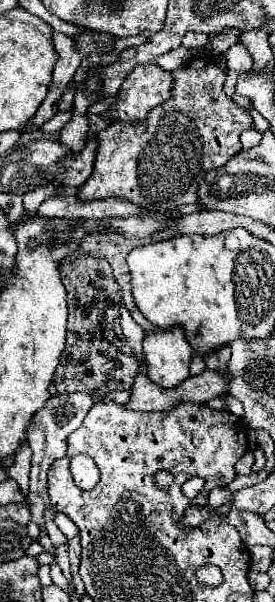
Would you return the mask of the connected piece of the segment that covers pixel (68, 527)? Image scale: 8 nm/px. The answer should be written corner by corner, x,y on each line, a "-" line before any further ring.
55,513
55,517
53,517
53,521
55,521
55,525
61,529
61,533
67,537
67,539
73,539
79,531
77,531
77,525
67,517
67,515
63,515
63,513

